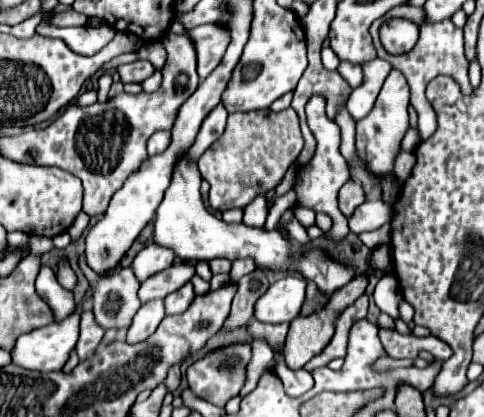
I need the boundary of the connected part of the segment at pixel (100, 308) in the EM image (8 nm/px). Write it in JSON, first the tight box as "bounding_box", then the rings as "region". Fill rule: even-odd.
{"bounding_box":[85,248,141,330],"region":[[[131,248],[127,252],[127,258],[123,260],[121,272],[111,278],[97,280],[97,274],[91,268],[87,268],[89,272],[85,276],[87,276],[89,284],[95,288],[93,312],[95,312],[95,318],[99,320],[99,326],[103,326],[105,330],[129,328],[135,312],[141,306],[141,302],[137,298],[139,280],[135,278],[135,274],[131,270],[131,262],[133,262],[135,254],[137,254],[137,250]]]}

